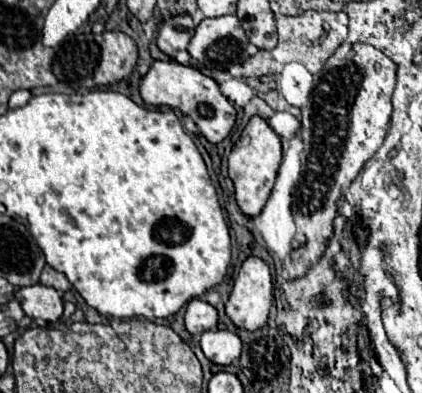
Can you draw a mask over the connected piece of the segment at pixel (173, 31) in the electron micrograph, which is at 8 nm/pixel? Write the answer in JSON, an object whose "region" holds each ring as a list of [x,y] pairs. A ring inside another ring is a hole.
{"region":[[[175,16],[163,22],[163,28],[157,38],[157,46],[169,58],[175,58],[179,50],[187,48],[193,32],[195,32],[195,22],[191,20],[191,16]]]}

